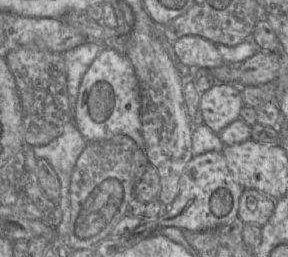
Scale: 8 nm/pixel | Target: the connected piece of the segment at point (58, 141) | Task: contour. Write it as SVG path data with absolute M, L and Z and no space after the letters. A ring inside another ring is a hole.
M68 122L63 132L49 144L33 147L37 159L46 159L59 177L61 192L59 204L62 210L62 220L56 230L56 240L66 241L71 219L70 184L76 162L87 146L88 141L83 137L74 122Z

